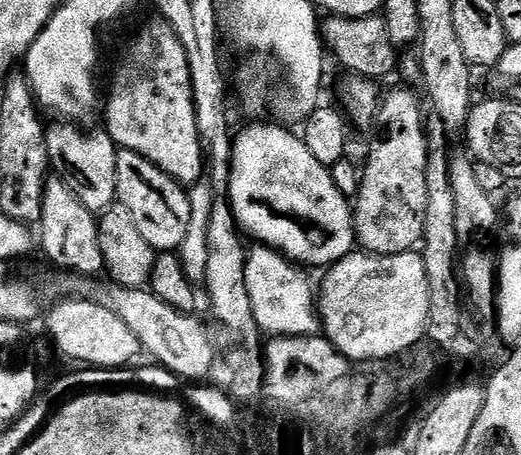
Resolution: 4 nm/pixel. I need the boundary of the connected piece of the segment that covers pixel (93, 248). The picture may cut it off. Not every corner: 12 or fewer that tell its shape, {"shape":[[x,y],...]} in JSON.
{"shape":[[65,182],[44,183],[38,246],[53,267],[105,273],[97,215]]}

